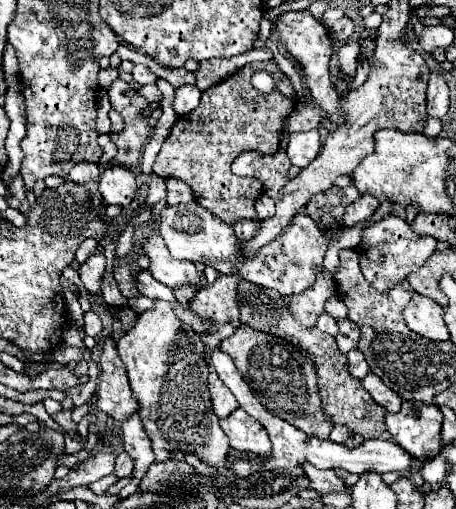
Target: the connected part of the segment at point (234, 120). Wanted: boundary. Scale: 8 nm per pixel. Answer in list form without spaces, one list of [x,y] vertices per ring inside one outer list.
[[[254,62],[228,76],[224,82],[204,90],[198,108],[176,120],[152,164],[152,172],[160,178],[184,180],[192,188],[196,202],[226,224],[234,224],[242,218],[258,220],[254,202],[264,192],[260,180],[232,174],[232,160],[248,150],[276,154],[280,148],[282,124],[294,110],[294,100],[282,96],[280,90],[262,94],[252,86],[250,80],[256,70],[272,72],[276,82],[282,80],[282,72],[276,62]]]

